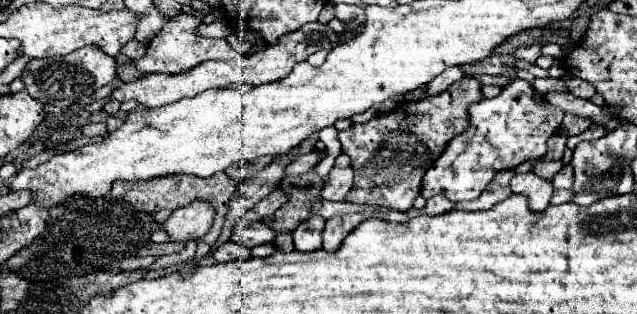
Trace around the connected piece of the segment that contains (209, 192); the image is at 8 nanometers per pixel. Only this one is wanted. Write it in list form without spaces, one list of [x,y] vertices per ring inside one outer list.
[[[218,172],[212,174],[210,178],[198,178],[192,174],[170,174],[170,176],[160,176],[160,178],[150,178],[150,180],[138,180],[138,182],[114,182],[112,190],[110,190],[110,198],[112,200],[126,200],[130,202],[136,210],[144,210],[144,212],[154,212],[160,208],[182,208],[188,206],[192,200],[202,198],[202,200],[210,200],[216,206],[216,224],[224,222],[228,206],[222,206],[220,202],[230,204],[230,200],[238,194],[238,182],[234,178],[230,178],[226,172]]]

